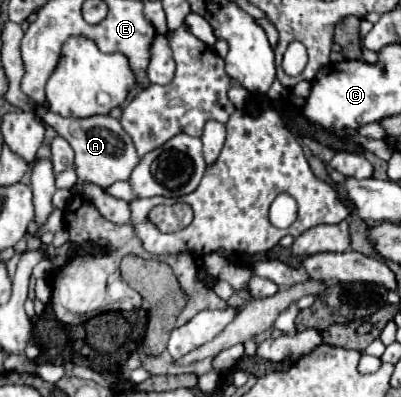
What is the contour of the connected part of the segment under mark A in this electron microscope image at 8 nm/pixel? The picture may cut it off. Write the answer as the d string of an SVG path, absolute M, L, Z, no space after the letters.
M37 109L39 115L47 125L51 125L61 137L69 141L69 145L75 149L75 169L79 175L77 185L71 189L73 193L81 193L83 183L95 183L99 187L109 187L115 181L125 181L133 167L139 163L139 157L135 153L135 145L131 137L121 127L119 119L113 119L111 115L93 115L85 119L77 117L59 117L57 113L49 113L43 109Z

